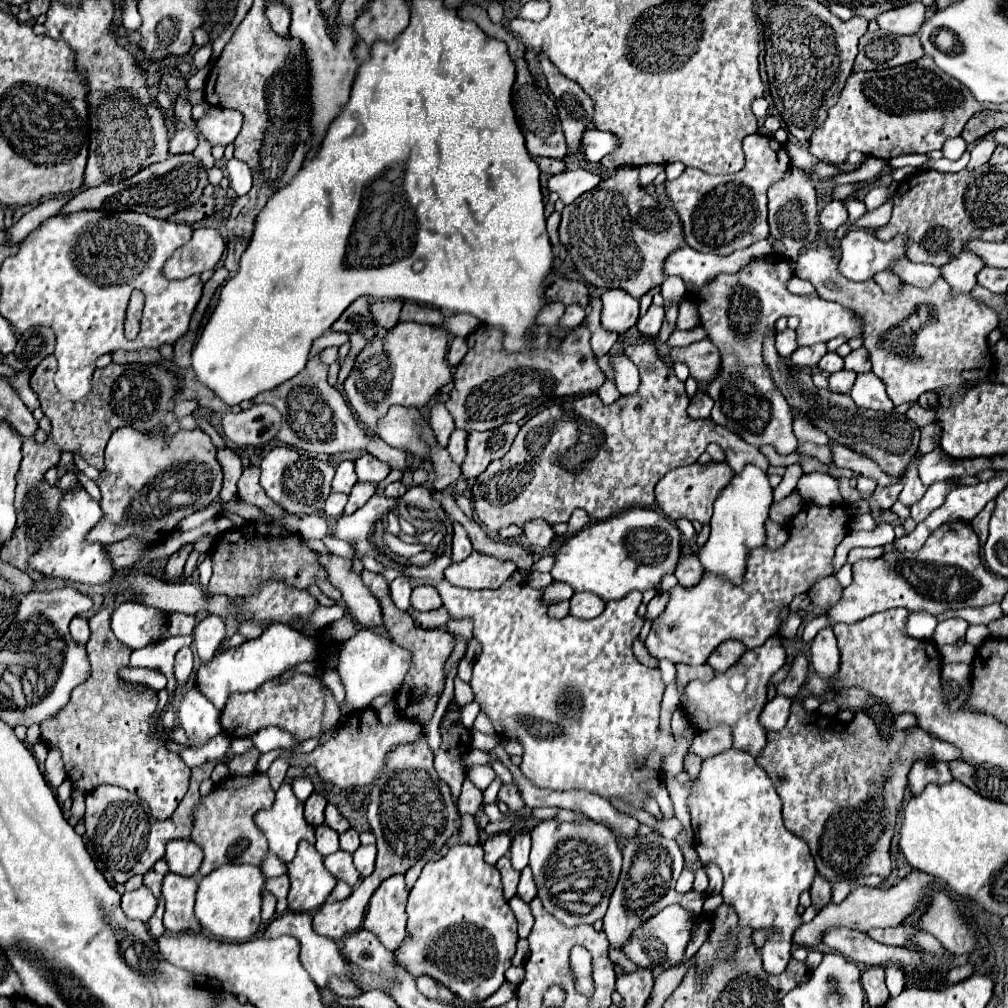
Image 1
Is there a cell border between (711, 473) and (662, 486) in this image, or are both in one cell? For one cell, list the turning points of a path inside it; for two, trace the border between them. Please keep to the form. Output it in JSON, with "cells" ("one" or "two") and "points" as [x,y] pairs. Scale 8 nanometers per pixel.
{"cells":"one","points":[[666,485]]}

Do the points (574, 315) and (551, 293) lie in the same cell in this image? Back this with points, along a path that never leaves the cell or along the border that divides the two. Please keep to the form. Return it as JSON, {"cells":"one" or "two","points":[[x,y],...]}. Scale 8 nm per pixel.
{"cells":"two","points":[[565,307],[574,304],[579,304],[582,308],[585,308],[586,310]]}

